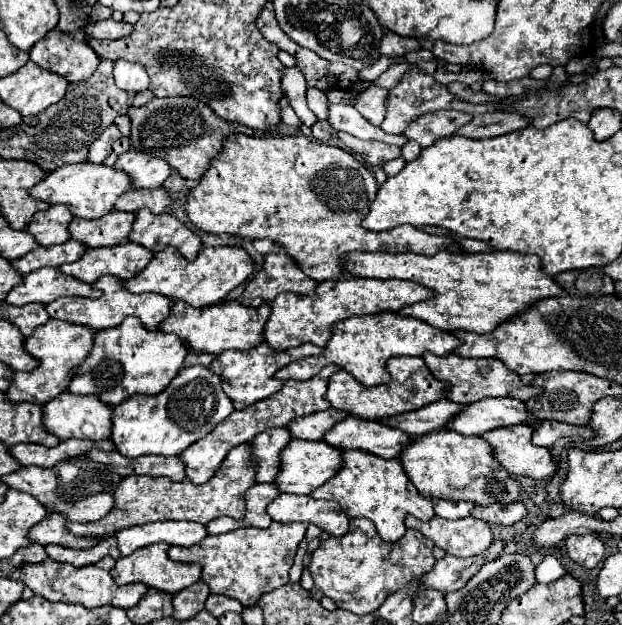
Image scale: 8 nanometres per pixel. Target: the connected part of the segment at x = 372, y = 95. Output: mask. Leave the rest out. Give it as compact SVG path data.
M370 86L366 88L364 92L358 94L354 106L356 110L366 118L370 120L374 126L380 126L384 122L384 116L386 116L386 98L388 98L388 90L386 88L378 88L378 86Z

